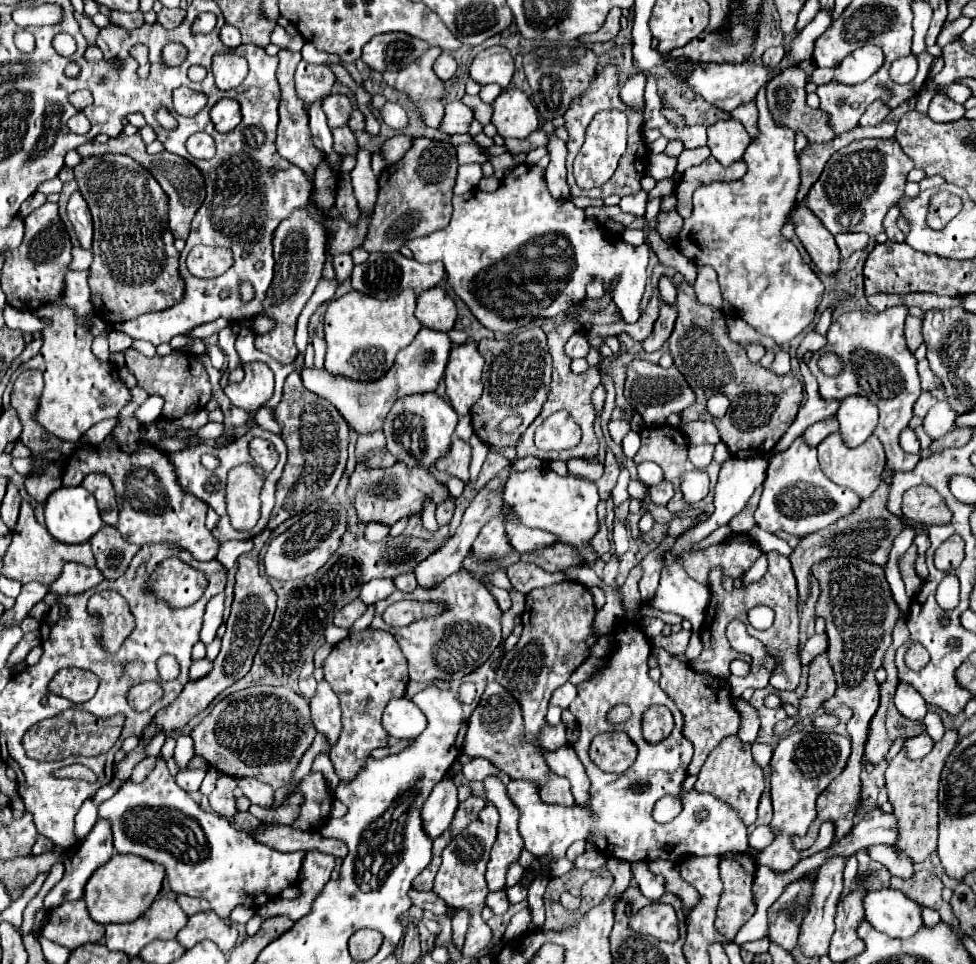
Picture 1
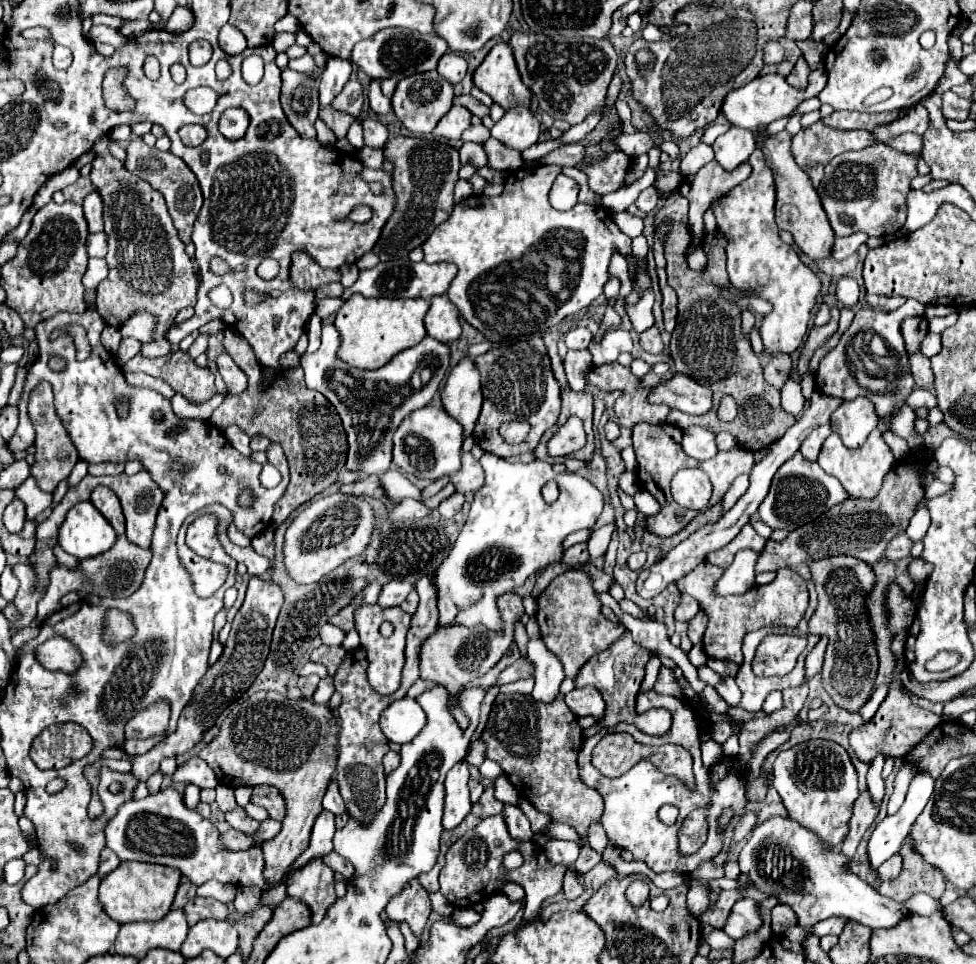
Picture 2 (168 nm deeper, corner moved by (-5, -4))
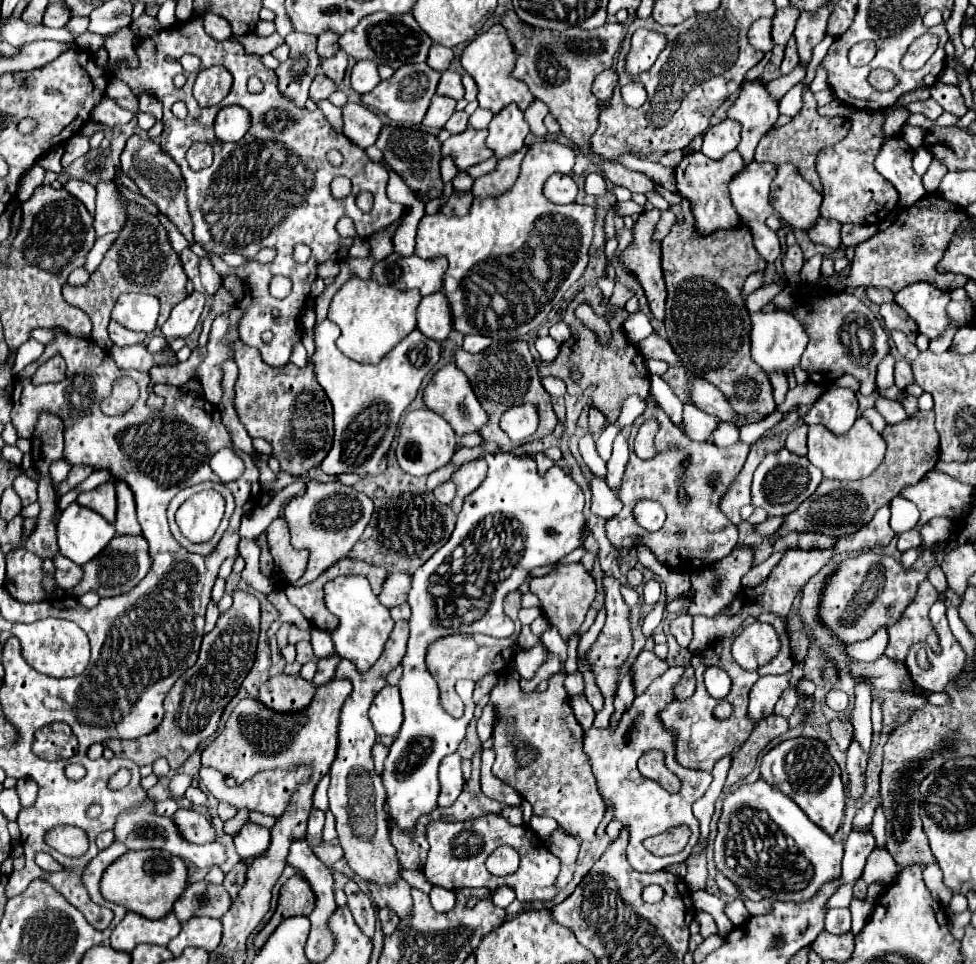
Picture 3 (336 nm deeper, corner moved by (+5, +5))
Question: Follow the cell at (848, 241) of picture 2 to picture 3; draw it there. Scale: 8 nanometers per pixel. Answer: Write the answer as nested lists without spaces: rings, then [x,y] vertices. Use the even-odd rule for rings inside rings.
[[[817,219],[817,225],[807,231],[809,239],[817,245],[827,245],[831,249],[837,249],[841,245],[841,223],[833,219]]]

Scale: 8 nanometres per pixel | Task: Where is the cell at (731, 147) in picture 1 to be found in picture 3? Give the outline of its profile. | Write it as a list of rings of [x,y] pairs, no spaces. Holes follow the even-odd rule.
[[[725,119],[713,127],[709,127],[703,135],[703,155],[707,155],[709,159],[721,159],[725,157],[729,151],[733,151],[739,143],[739,131],[741,125],[737,121]]]

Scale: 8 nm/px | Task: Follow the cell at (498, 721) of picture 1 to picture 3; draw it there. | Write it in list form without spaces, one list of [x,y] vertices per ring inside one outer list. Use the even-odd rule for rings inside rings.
[[[553,675],[548,679],[547,691],[531,691],[525,693],[519,685],[515,685],[513,677],[501,677],[499,683],[493,687],[489,695],[489,703],[495,707],[495,727],[493,727],[493,751],[495,751],[495,763],[493,763],[493,775],[511,785],[521,793],[525,801],[531,803],[533,815],[539,817],[553,817],[561,825],[561,829],[581,841],[593,841],[595,829],[601,823],[605,815],[603,799],[597,791],[597,781],[589,769],[589,759],[581,751],[583,745],[583,729],[577,725],[577,719],[573,715],[573,709],[569,705],[569,697],[561,685],[565,675]]]

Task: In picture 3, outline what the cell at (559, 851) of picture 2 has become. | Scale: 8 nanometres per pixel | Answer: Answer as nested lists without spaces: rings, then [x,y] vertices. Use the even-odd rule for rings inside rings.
[[[535,815],[531,817],[529,827],[531,827],[543,841],[549,841],[549,837],[559,829],[557,821],[553,821],[553,819],[549,819],[549,817],[535,817]]]

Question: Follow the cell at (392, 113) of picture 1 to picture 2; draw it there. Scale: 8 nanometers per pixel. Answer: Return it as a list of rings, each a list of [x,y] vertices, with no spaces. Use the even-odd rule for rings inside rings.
[[[371,80],[371,86],[369,86],[369,106],[377,114],[387,114],[391,110],[389,98],[385,98],[383,92],[381,92],[381,80]]]

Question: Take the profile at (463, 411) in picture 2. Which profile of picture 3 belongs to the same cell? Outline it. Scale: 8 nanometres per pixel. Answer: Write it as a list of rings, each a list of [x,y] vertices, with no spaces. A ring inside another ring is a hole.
[[[449,363],[445,367],[441,367],[429,381],[429,385],[425,387],[423,391],[423,401],[425,401],[425,407],[435,411],[437,415],[441,415],[451,427],[453,431],[457,433],[457,437],[465,435],[465,433],[473,433],[477,431],[481,425],[485,425],[487,421],[487,413],[485,409],[481,407],[481,403],[477,401],[471,385],[469,385],[469,379],[467,375],[455,365],[455,363]]]

